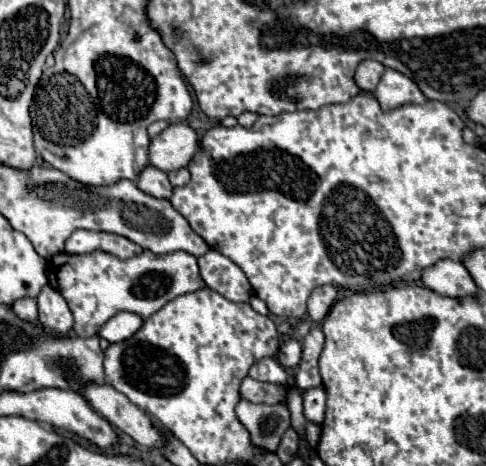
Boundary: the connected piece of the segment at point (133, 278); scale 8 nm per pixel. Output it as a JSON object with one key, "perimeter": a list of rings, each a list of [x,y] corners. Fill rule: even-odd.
{"perimeter":[[[105,252],[93,254],[55,254],[47,262],[47,278],[53,288],[61,292],[75,316],[75,334],[93,336],[97,330],[119,312],[133,312],[141,318],[155,314],[161,306],[183,296],[187,292],[197,292],[205,288],[199,276],[197,258],[187,252],[173,252],[157,256],[153,252],[143,252],[141,256],[119,260]]]}

